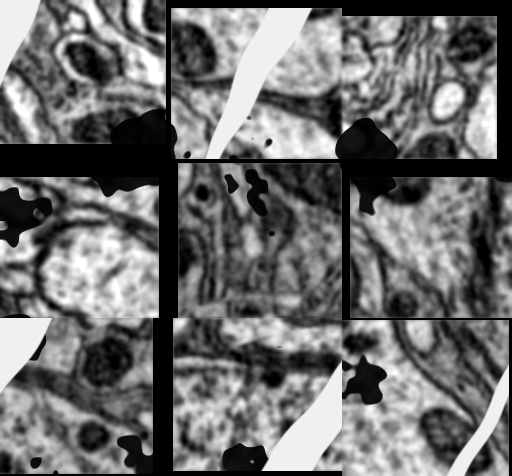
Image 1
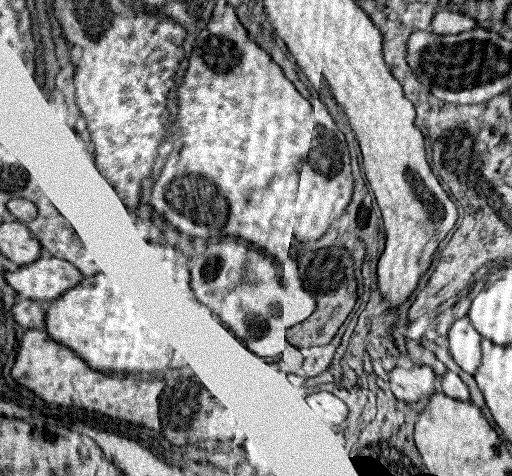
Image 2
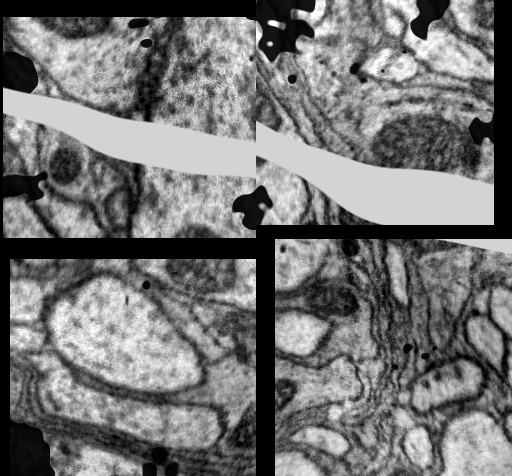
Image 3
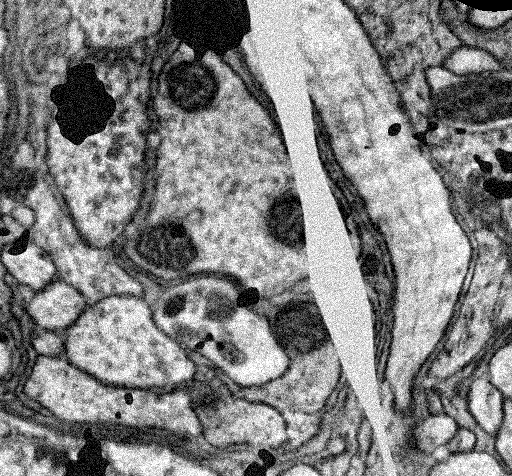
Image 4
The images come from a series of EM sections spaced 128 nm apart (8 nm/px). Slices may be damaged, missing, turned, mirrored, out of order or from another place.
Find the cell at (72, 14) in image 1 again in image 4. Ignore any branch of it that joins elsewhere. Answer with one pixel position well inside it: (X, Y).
(469, 60)

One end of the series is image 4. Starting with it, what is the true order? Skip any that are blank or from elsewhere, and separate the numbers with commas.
4, 2, 1, 3

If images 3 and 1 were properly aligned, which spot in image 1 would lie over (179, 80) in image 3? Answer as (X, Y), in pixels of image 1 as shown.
(498, 246)

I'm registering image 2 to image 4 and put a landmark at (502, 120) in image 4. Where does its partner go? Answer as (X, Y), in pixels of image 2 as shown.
(498, 85)

